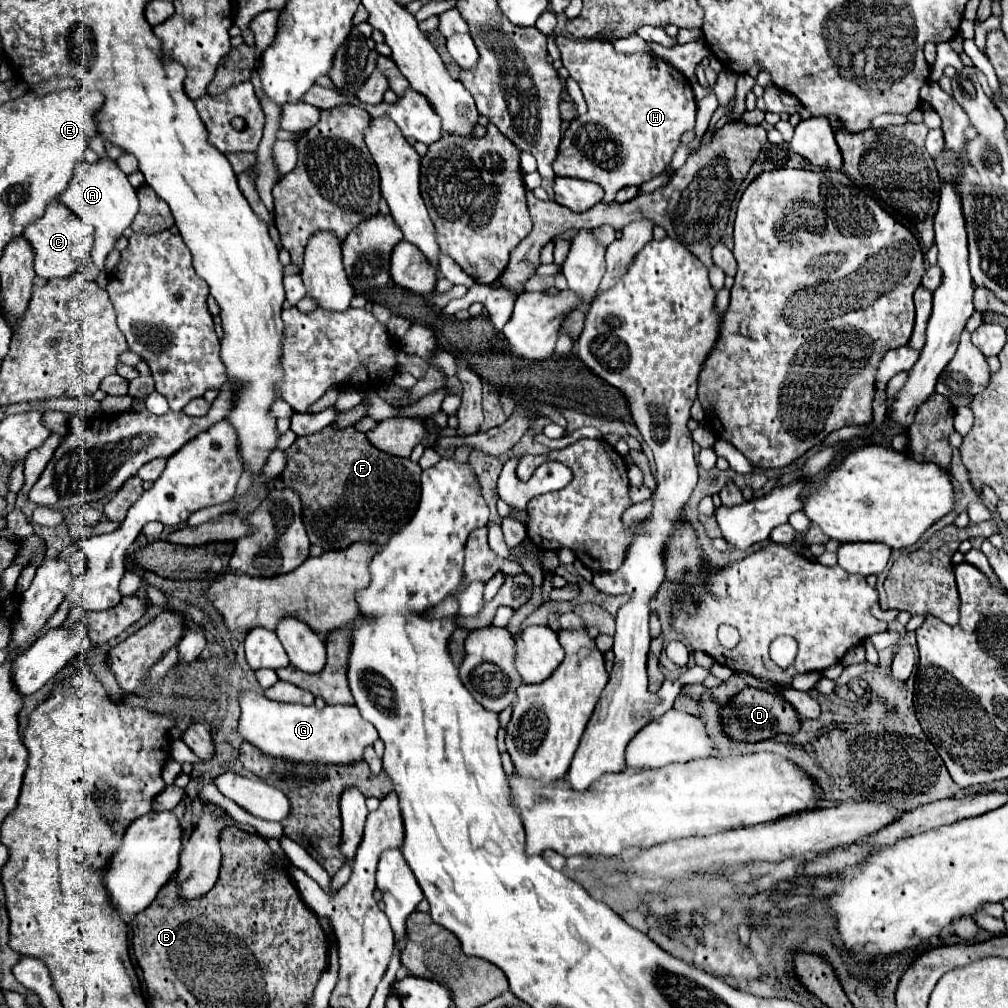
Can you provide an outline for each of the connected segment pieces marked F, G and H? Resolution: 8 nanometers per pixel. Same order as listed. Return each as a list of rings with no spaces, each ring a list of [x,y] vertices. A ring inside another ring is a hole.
[[[329,425],[319,433],[297,437],[295,443],[287,449],[283,483],[301,495],[305,505],[303,521],[311,543],[321,545],[325,551],[337,551],[353,543],[385,545],[391,535],[399,533],[417,511],[421,497],[421,467],[411,459],[379,451],[369,443],[365,433],[359,433],[353,425],[343,429]]]
[[[243,689],[239,693],[239,707],[241,707],[241,717],[239,717],[239,735],[247,741],[253,743],[259,751],[265,751],[265,755],[273,755],[275,759],[289,759],[295,763],[321,763],[321,765],[353,765],[363,759],[363,749],[365,749],[365,761],[371,769],[373,775],[381,773],[381,759],[375,755],[373,745],[377,741],[377,729],[365,721],[355,705],[327,705],[325,709],[317,709],[315,705],[307,707],[303,703],[277,703],[267,699],[263,693],[257,693],[253,689]]]
[[[559,35],[559,37],[555,37],[555,43],[557,43],[557,39],[567,39],[567,47],[559,49],[559,51],[561,51],[561,59],[563,59],[563,67],[569,71],[571,79],[575,79],[575,81],[579,83],[579,87],[581,87],[581,91],[583,91],[583,95],[585,95],[585,101],[587,101],[587,107],[589,107],[589,109],[587,109],[585,115],[577,117],[577,119],[573,119],[573,121],[569,123],[569,127],[567,127],[563,139],[561,139],[559,155],[557,155],[557,159],[555,159],[555,163],[553,163],[552,167],[555,169],[555,175],[561,175],[561,177],[577,177],[577,179],[587,179],[587,181],[599,183],[599,185],[605,189],[603,201],[605,201],[605,203],[613,203],[615,193],[617,193],[619,189],[631,187],[631,185],[639,187],[639,185],[651,181],[653,177],[661,175],[661,173],[665,171],[665,167],[671,163],[671,157],[673,157],[675,149],[677,149],[679,143],[681,143],[681,135],[683,135],[685,131],[689,131],[689,129],[695,127],[695,111],[697,111],[697,105],[695,105],[695,97],[693,97],[693,91],[691,91],[691,85],[689,85],[687,77],[685,77],[679,69],[675,69],[671,63],[667,63],[667,61],[663,61],[663,59],[651,55],[651,53],[643,53],[643,51],[639,51],[639,53],[617,53],[615,47],[613,47],[613,43],[607,43],[607,41],[603,41],[603,39],[573,39],[573,37]]]

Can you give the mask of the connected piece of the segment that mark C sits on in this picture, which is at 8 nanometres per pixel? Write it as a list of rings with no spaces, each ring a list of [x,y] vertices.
[[[59,197],[53,199],[45,209],[45,215],[37,219],[37,223],[29,223],[29,227],[25,227],[25,239],[29,239],[35,251],[35,273],[43,279],[53,279],[69,277],[75,271],[79,271],[83,265],[91,261],[93,233],[95,233],[93,225],[85,223],[83,219],[77,219],[77,215],[73,215],[59,201]]]

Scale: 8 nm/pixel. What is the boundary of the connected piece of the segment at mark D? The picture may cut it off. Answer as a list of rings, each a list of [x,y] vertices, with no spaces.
[[[743,689],[739,695],[733,697],[733,703],[723,711],[723,721],[725,721],[725,729],[731,731],[735,737],[739,737],[741,741],[759,741],[759,739],[769,739],[777,733],[795,733],[799,731],[799,715],[795,713],[795,709],[783,701],[779,695],[767,693],[767,691],[759,691],[759,689]]]

